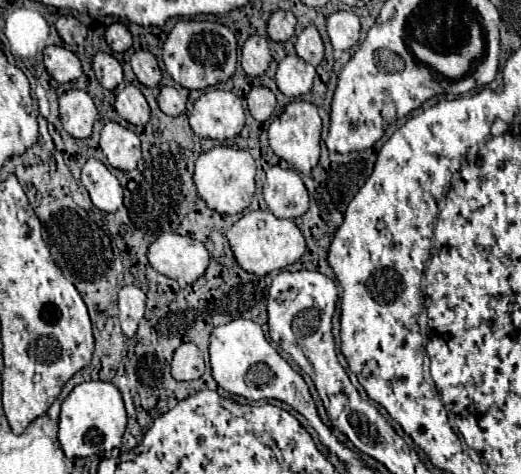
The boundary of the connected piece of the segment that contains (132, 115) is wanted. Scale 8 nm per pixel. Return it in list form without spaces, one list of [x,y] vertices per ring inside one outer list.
[[[127,84],[123,90],[117,92],[115,110],[133,126],[143,126],[149,122],[149,104],[141,90],[133,84]]]

